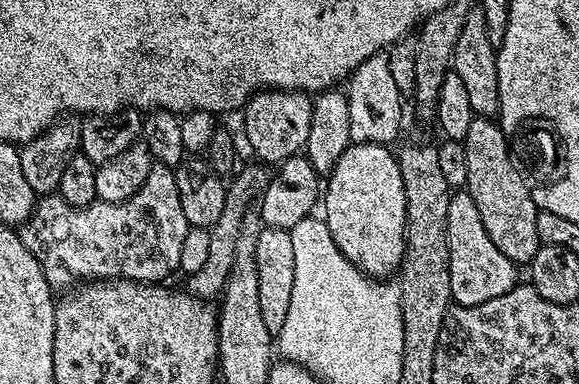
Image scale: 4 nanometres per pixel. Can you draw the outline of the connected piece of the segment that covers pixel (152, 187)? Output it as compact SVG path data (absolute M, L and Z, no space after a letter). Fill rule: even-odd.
M155 163L136 194L121 203L105 203L97 199L88 209L78 209L57 195L40 196L35 202L35 210L25 224L18 226L17 232L21 243L33 251L33 259L41 263L41 271L45 271L45 279L52 290L67 291L80 279L166 282L166 277L171 272L174 274L181 263L181 246L188 228L181 195L177 195L175 169Z

